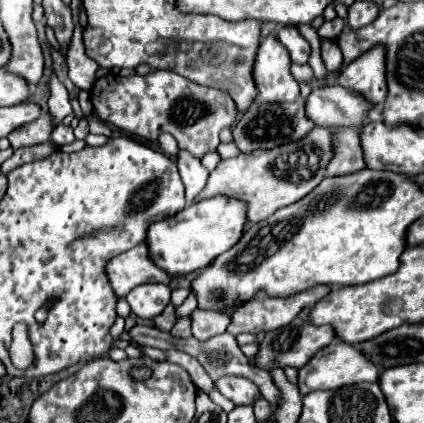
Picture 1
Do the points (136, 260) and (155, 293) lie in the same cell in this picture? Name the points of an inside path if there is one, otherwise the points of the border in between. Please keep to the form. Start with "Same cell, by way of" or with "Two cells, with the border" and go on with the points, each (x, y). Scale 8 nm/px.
Two cells, with the border (125, 298), (134, 288), (136, 288), (136, 286), (140, 286), (140, 284), (162, 283), (165, 285), (169, 285)

